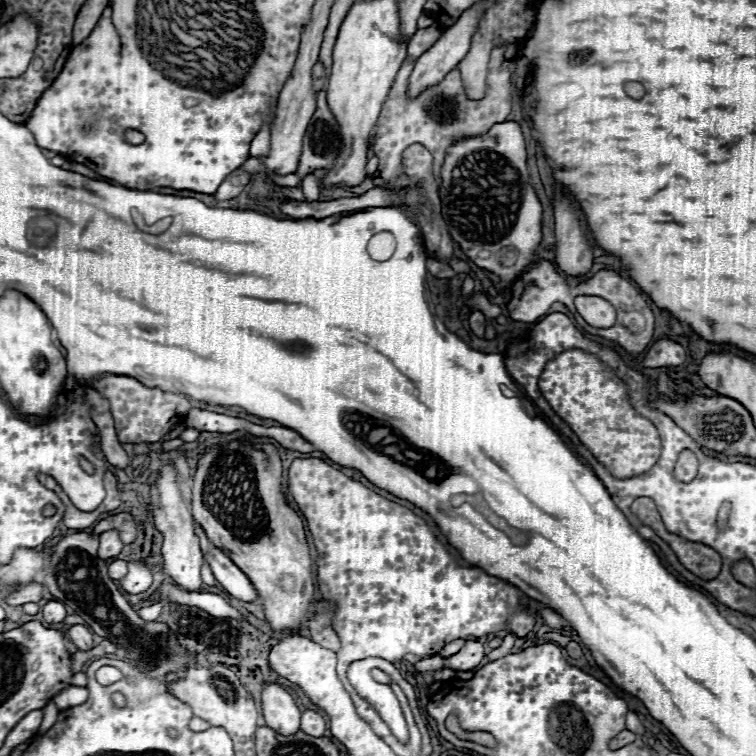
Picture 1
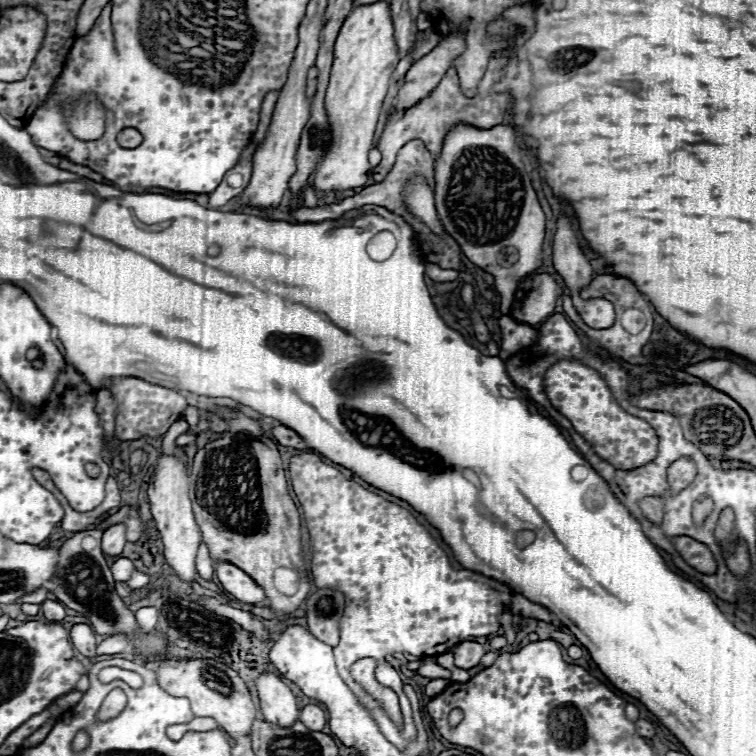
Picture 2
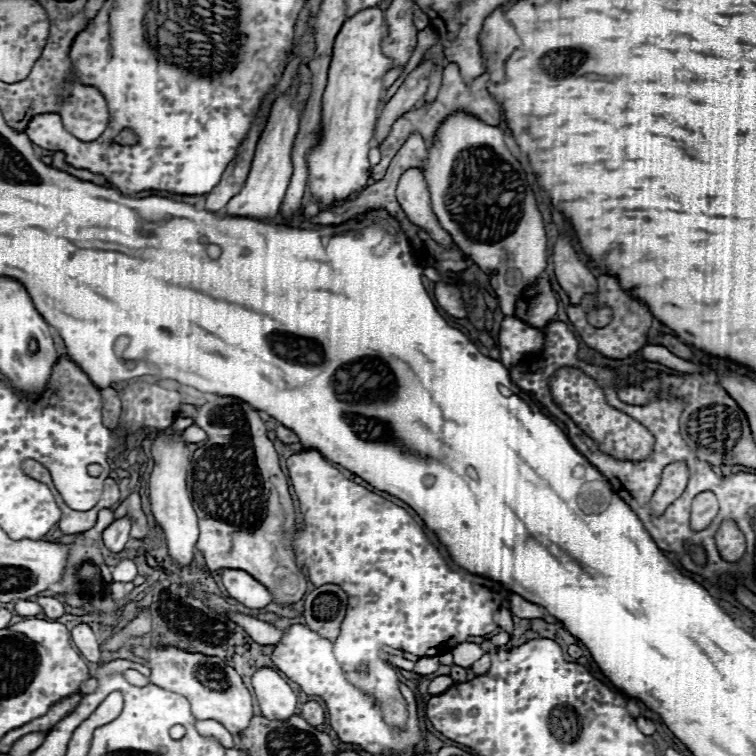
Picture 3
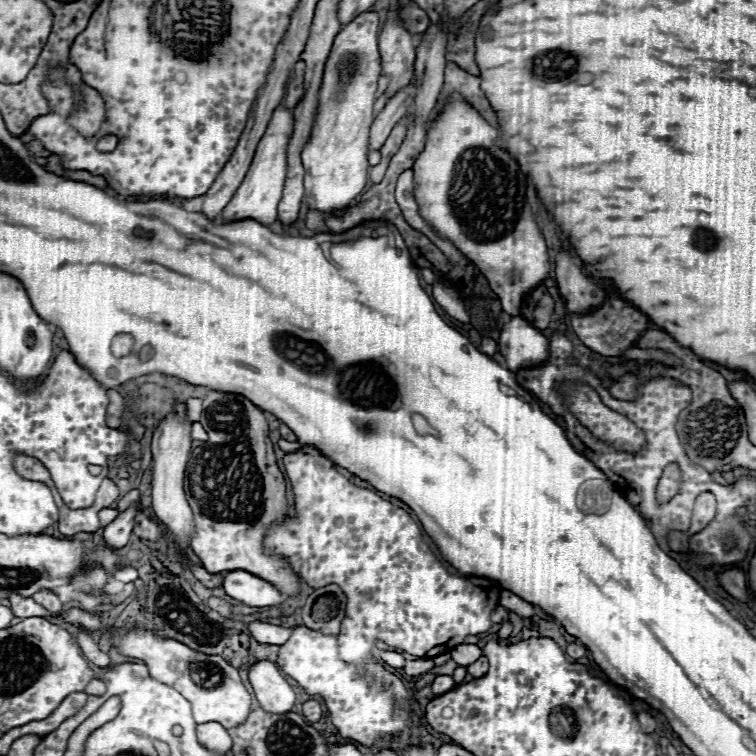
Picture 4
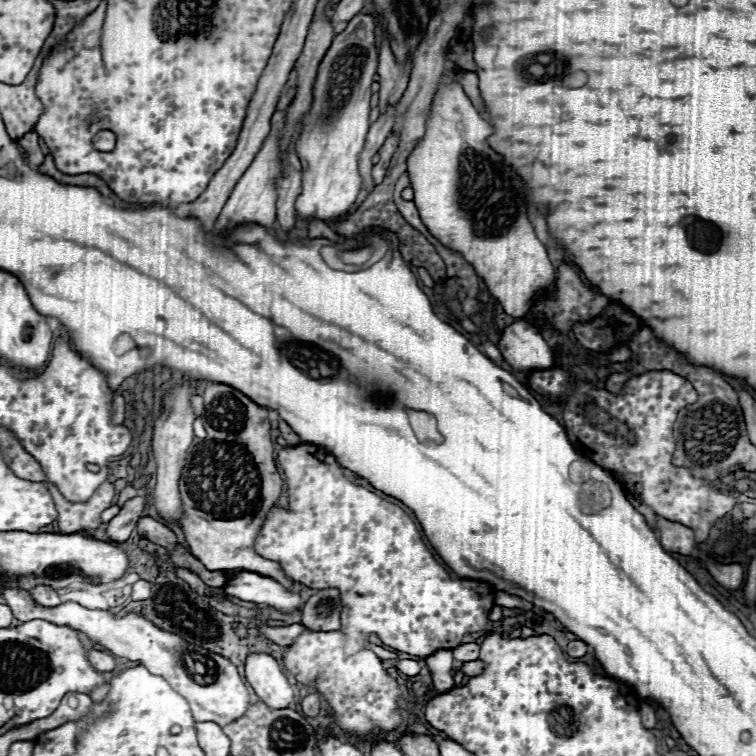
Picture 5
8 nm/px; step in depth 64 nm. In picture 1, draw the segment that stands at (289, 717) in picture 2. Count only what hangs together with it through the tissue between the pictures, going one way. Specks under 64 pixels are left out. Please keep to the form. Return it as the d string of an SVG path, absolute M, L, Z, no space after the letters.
M262 684L262 710L266 724L278 734L294 734L300 728L300 710L294 698L280 684Z

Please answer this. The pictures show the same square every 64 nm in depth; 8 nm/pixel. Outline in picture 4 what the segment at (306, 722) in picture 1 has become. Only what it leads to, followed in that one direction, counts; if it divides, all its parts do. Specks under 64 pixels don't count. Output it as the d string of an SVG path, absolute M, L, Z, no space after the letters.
M306 700L306 702L304 702L304 706L302 706L302 714L304 714L304 718L306 718L306 720L310 720L310 722L320 720L320 716L322 716L320 702L318 702L318 700Z

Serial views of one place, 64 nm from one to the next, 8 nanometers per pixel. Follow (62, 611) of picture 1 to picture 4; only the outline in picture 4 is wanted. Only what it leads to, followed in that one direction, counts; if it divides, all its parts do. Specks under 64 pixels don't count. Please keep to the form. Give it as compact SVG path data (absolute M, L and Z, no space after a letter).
M42 588L42 590L38 590L38 592L36 592L32 598L34 598L38 604L42 604L46 610L56 612L56 610L60 610L60 608L62 608L62 602L58 600L58 596L56 596L52 590Z

